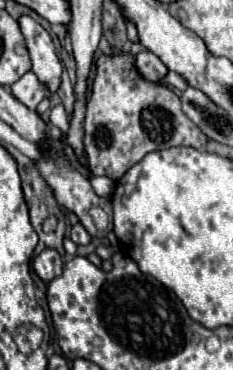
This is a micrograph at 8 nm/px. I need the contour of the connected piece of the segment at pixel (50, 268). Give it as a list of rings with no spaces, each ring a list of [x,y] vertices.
[[[45,249],[33,259],[33,271],[41,277],[43,283],[49,283],[51,279],[59,277],[59,273],[63,273],[63,259],[57,251]]]

